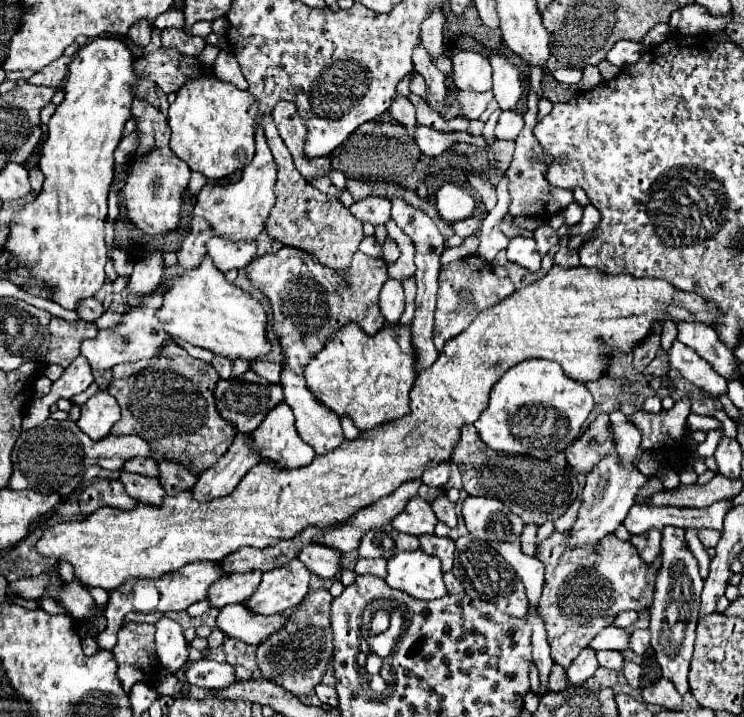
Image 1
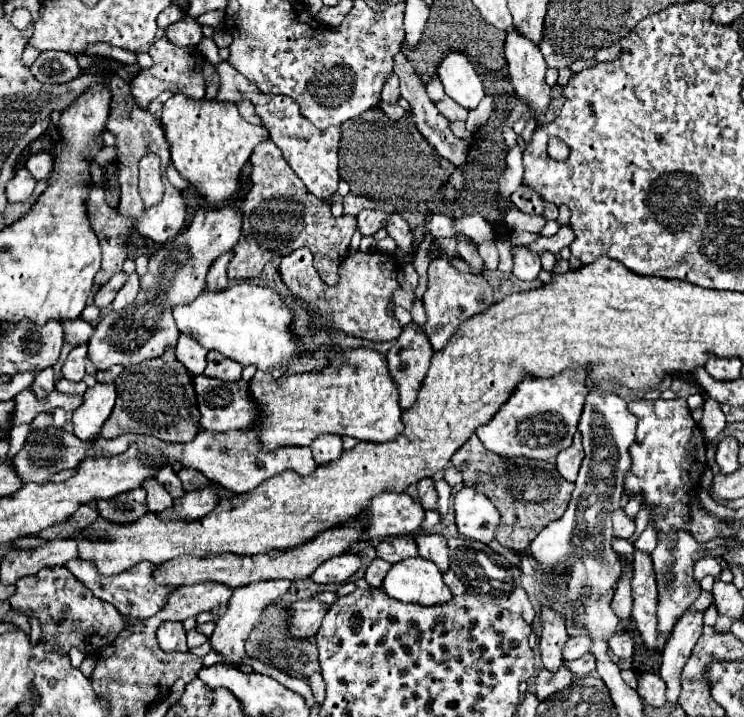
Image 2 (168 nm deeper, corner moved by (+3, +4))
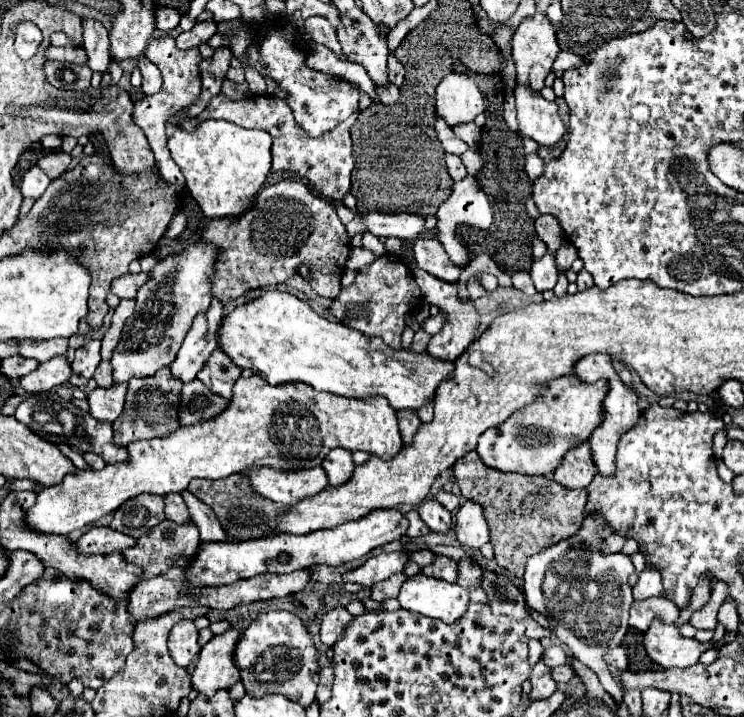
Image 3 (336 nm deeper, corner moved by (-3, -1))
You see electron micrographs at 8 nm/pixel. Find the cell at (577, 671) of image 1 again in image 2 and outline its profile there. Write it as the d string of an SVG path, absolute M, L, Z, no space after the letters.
M564 665L558 669L558 673L550 673L546 669L540 669L540 673L536 677L536 697L540 701L544 701L552 693L568 687L570 683L572 683L572 673Z

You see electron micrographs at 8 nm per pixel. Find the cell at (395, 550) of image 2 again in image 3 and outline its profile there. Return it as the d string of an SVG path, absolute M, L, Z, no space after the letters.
M414 550L414 552L408 552L408 560L416 562L420 568L424 568L424 566L432 564L434 554L430 550Z

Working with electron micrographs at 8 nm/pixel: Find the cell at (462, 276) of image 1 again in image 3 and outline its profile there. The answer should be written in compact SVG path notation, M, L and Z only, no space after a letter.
M420 268L414 270L414 280L416 280L418 288L422 290L422 298L430 304L436 304L442 310L442 314L446 316L446 322L440 328L440 332L430 338L428 352L430 352L430 356L434 356L438 360L454 362L472 344L472 340L476 338L476 330L480 326L480 314L474 308L474 300L468 298L462 302L462 298L458 296L458 282L444 282L428 272L422 272Z

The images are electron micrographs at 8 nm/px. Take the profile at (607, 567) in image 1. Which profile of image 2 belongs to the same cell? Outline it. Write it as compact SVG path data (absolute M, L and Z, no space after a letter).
M542 607L542 617L540 617L540 655L542 655L542 665L550 673L556 673L562 665L562 647L568 641L566 625L560 613L556 613L550 607Z

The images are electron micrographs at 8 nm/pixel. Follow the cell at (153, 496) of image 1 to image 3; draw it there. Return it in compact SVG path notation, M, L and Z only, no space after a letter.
M166 494L164 496L164 514L168 520L174 520L178 524L182 524L182 520L190 520L188 508L186 508L180 494Z

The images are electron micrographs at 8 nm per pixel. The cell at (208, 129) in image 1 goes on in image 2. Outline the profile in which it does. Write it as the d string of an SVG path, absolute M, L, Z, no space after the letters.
M174 95L164 103L160 121L170 143L174 167L210 205L228 201L240 191L244 163L250 159L254 147L268 139L268 131L260 125L246 123L234 103L196 101L186 95Z

